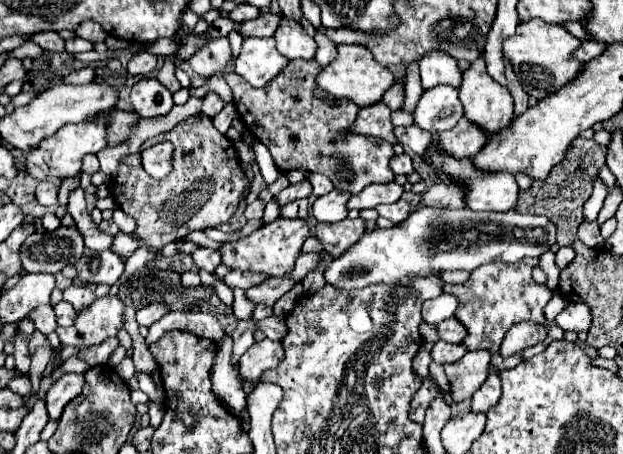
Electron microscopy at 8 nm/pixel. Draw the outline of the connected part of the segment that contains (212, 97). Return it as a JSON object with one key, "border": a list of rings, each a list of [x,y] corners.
{"border":[[[208,92],[206,98],[204,98],[204,104],[202,104],[202,112],[212,118],[212,116],[216,116],[222,110],[222,106],[224,106],[222,98],[216,92]]]}

